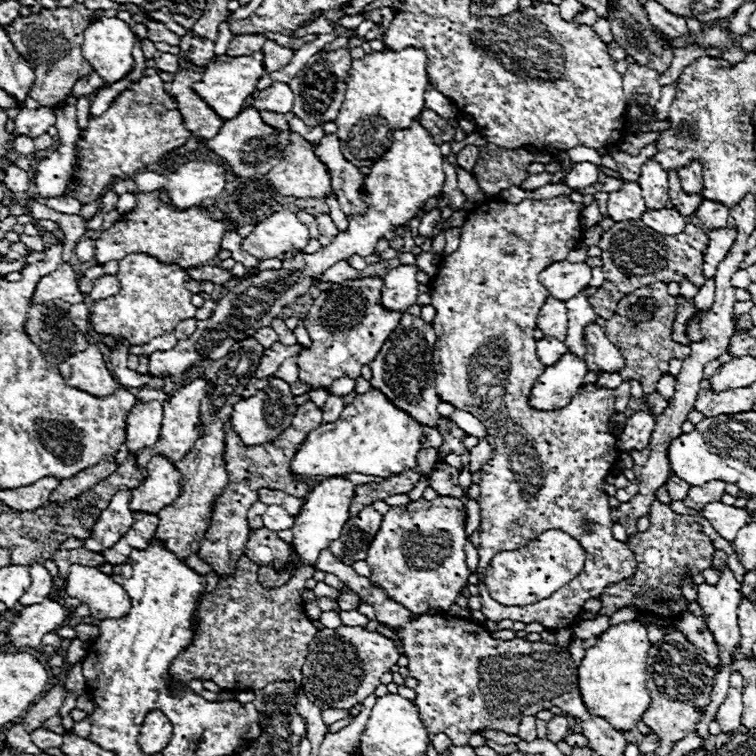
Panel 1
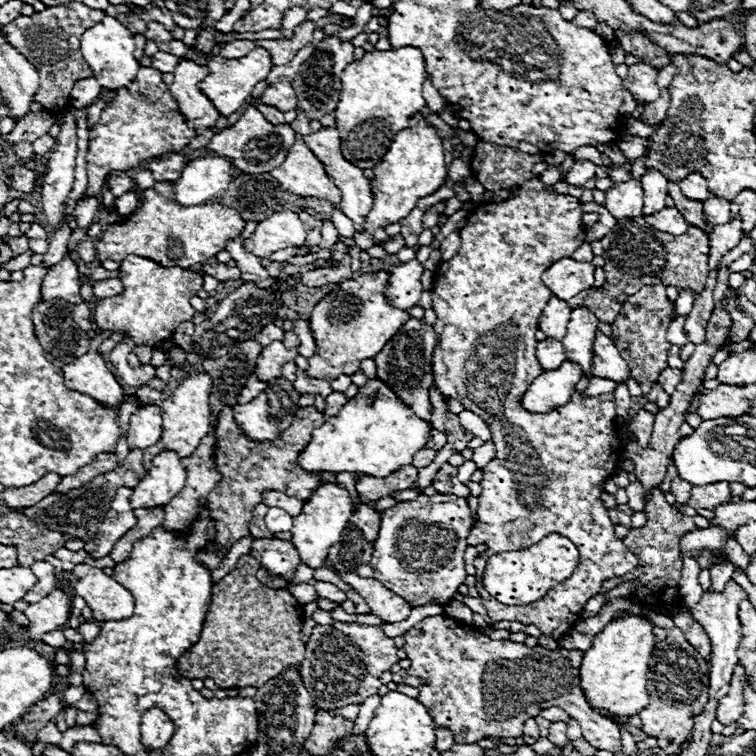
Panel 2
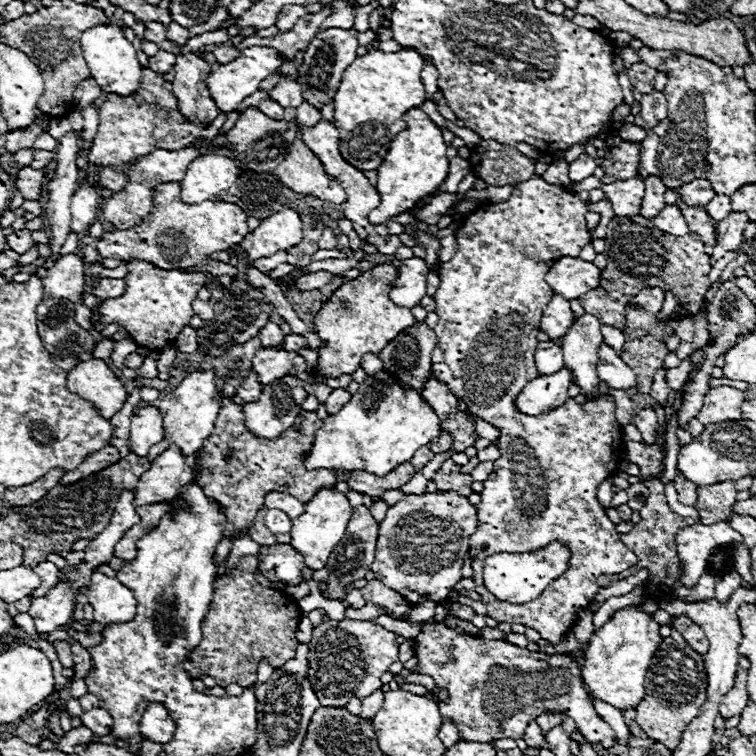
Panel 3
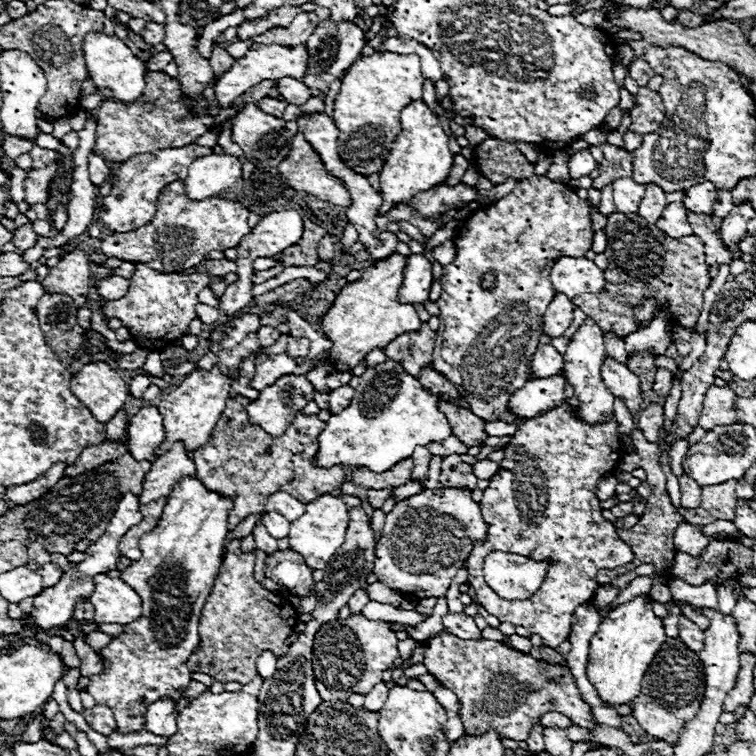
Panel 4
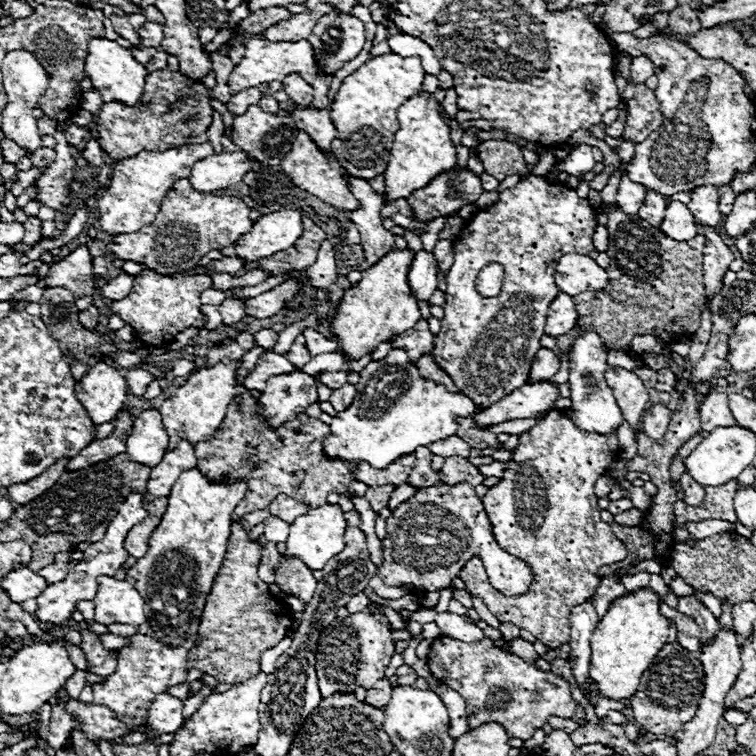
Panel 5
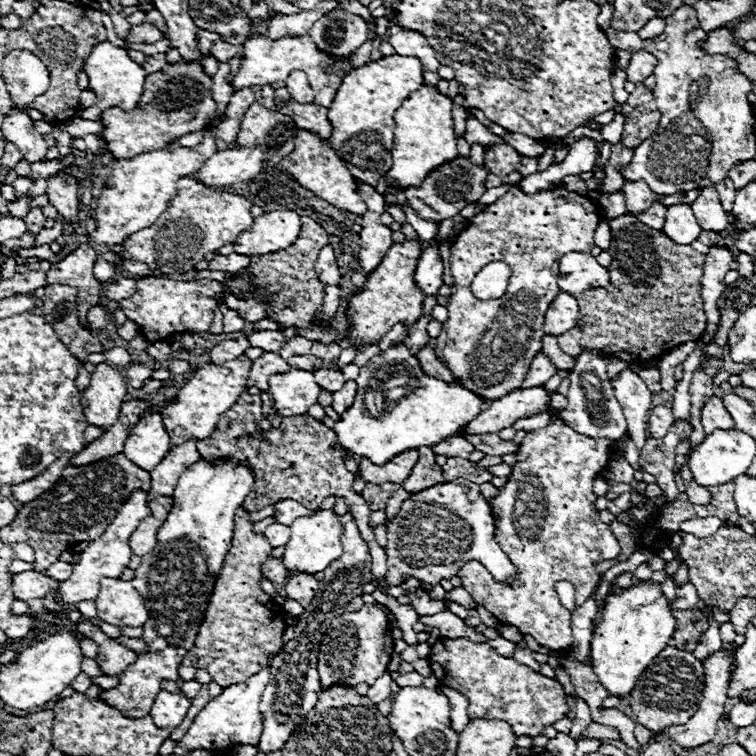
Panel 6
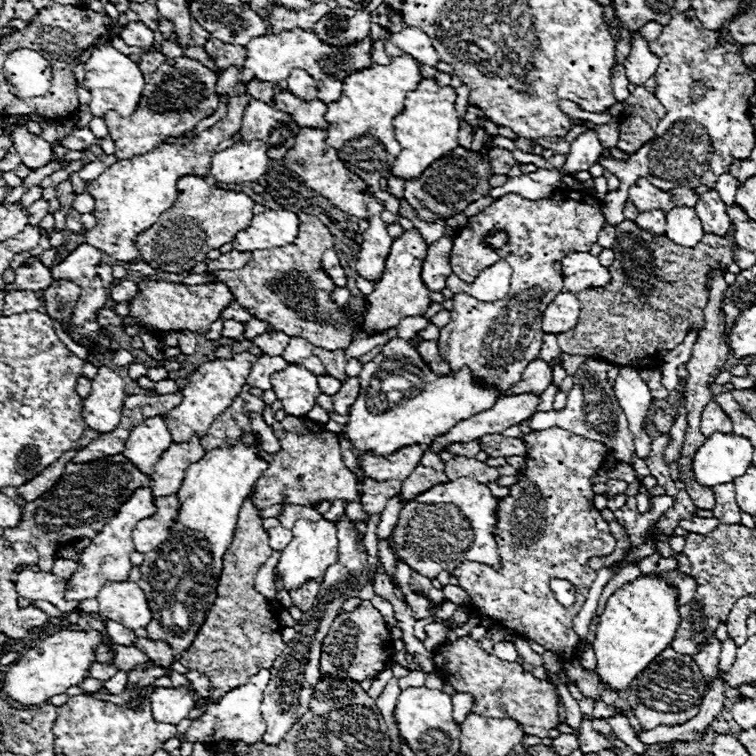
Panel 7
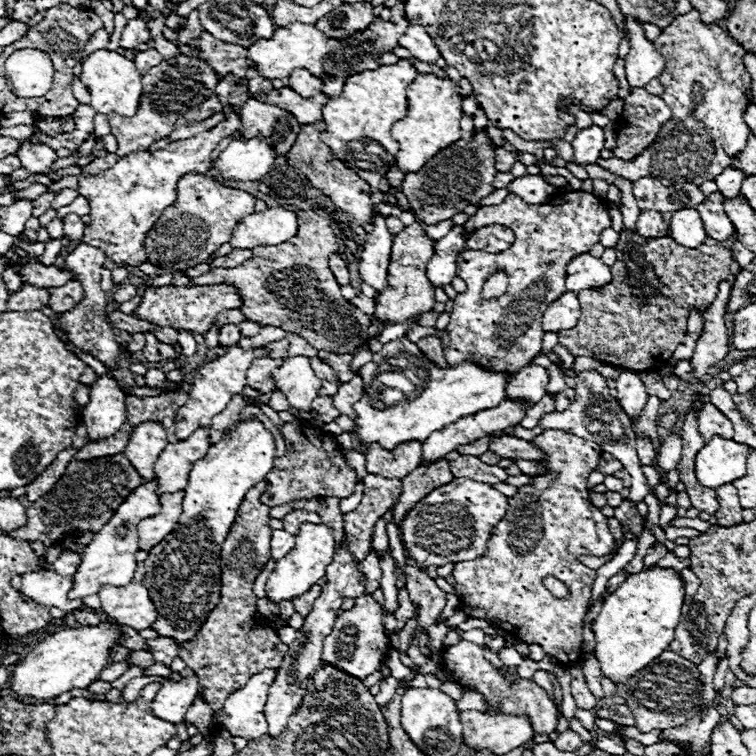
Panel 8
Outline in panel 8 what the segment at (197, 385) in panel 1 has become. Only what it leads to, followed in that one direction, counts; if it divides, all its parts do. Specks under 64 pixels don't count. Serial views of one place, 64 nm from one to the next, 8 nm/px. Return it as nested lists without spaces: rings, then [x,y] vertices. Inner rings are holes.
[[[232,346],[224,356],[204,364],[202,368],[198,368],[198,372],[196,372],[192,384],[190,384],[192,388],[188,392],[188,402],[176,410],[176,422],[174,422],[176,438],[178,440],[186,440],[194,430],[208,428],[212,418],[216,414],[220,414],[228,406],[232,396],[236,396],[236,394],[240,394],[244,390],[244,386],[246,386],[246,370],[260,356],[268,356],[268,350],[266,348],[242,350],[238,346]]]

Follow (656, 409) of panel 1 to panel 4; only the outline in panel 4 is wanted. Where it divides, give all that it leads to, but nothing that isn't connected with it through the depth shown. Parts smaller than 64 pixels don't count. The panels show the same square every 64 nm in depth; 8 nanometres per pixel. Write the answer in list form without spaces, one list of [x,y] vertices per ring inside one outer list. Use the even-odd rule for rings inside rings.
[[[658,368],[656,370],[656,384],[654,384],[654,392],[660,396],[660,398],[666,398],[668,392],[672,388],[672,380],[670,380],[670,370],[666,368]]]

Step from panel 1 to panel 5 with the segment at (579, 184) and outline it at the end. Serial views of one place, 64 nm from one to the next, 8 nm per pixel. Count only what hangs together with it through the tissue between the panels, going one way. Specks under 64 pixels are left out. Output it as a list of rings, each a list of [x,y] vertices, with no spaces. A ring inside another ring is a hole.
[[[588,144],[576,146],[576,148],[566,156],[566,160],[560,164],[560,168],[562,168],[564,172],[568,172],[570,176],[576,176],[576,178],[584,176],[584,174],[590,172],[594,166],[596,166],[596,162],[594,162],[594,156],[592,156],[592,148],[590,148]]]

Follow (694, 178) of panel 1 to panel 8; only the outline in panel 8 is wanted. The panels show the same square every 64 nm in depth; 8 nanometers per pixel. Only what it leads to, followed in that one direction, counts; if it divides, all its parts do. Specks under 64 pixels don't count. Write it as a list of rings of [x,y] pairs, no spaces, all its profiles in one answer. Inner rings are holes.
[[[720,192],[708,194],[702,204],[696,206],[700,218],[704,220],[704,230],[714,240],[728,240],[734,234],[734,224],[728,220],[724,212],[724,198]]]

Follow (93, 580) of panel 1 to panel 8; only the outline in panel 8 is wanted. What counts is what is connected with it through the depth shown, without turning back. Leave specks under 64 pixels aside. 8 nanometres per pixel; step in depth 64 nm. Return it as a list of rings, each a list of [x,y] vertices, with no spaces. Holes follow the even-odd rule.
[[[130,582],[128,586],[104,586],[98,596],[102,612],[108,618],[134,630],[150,628],[158,618],[148,590],[140,582]]]

